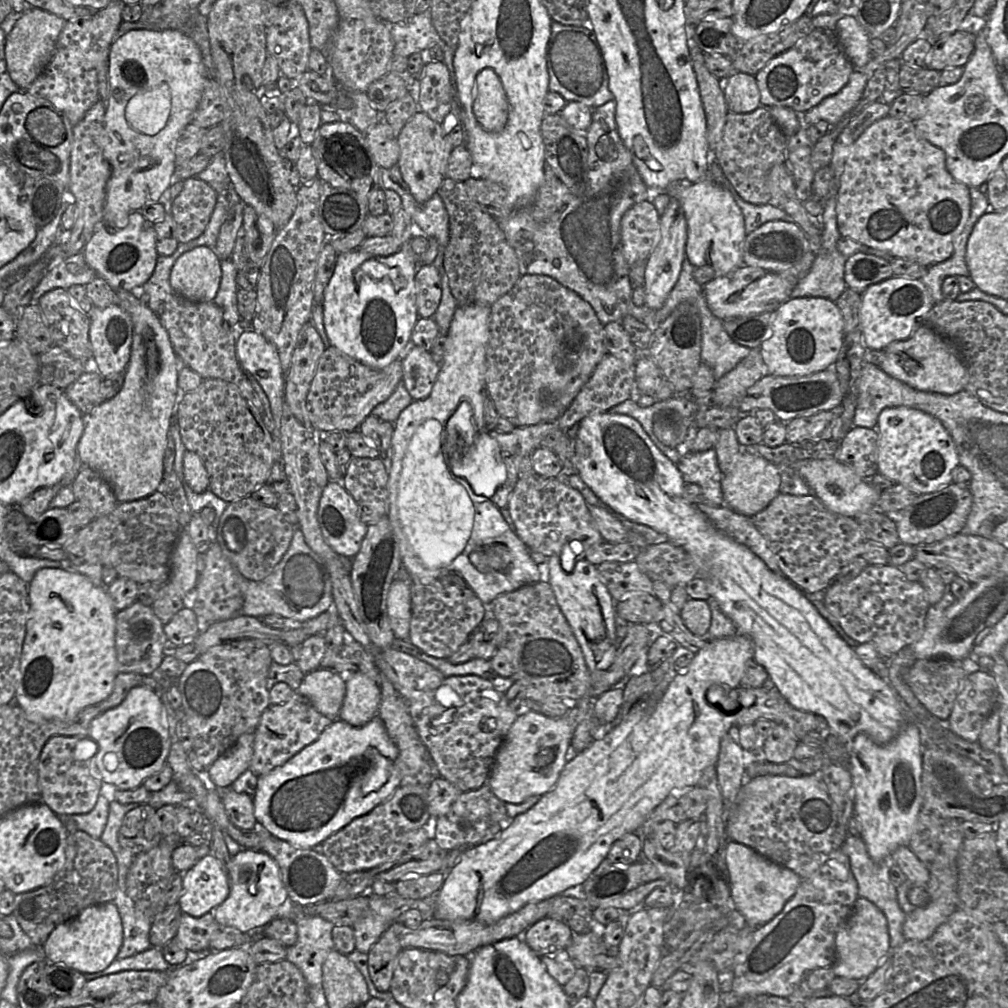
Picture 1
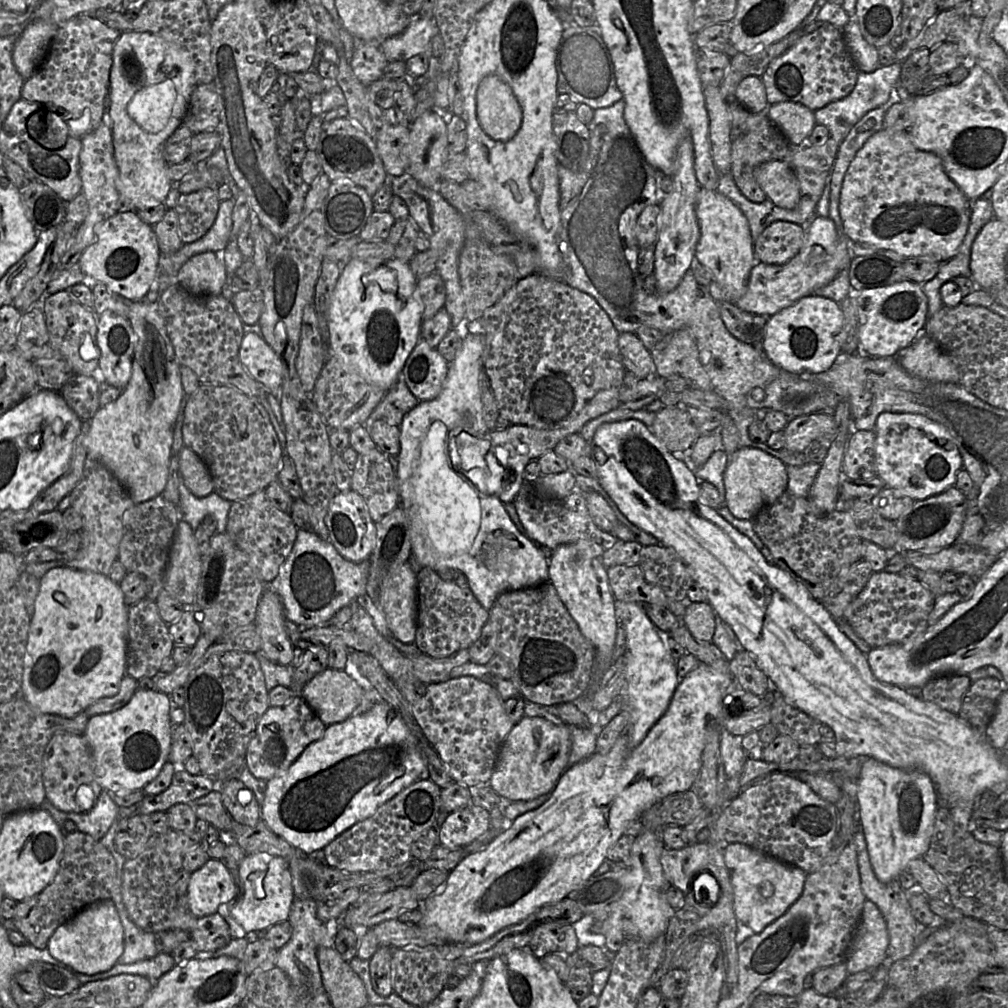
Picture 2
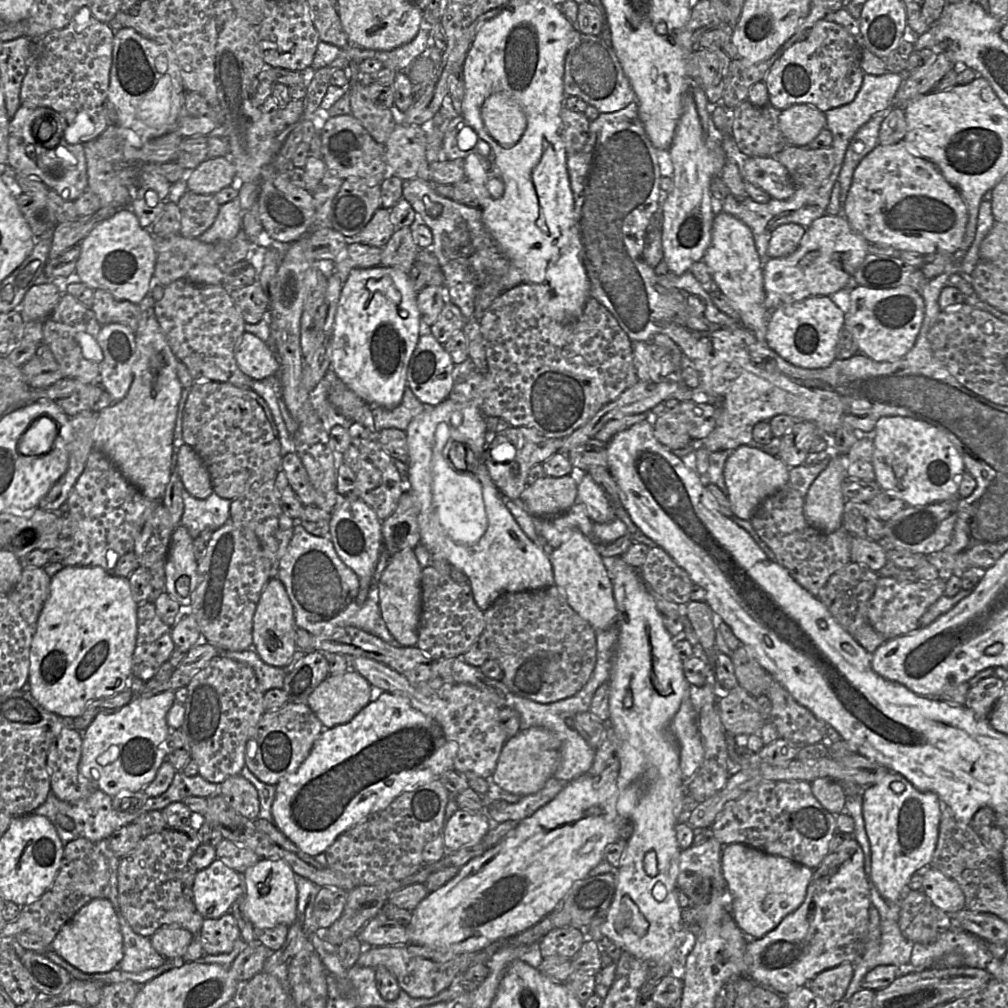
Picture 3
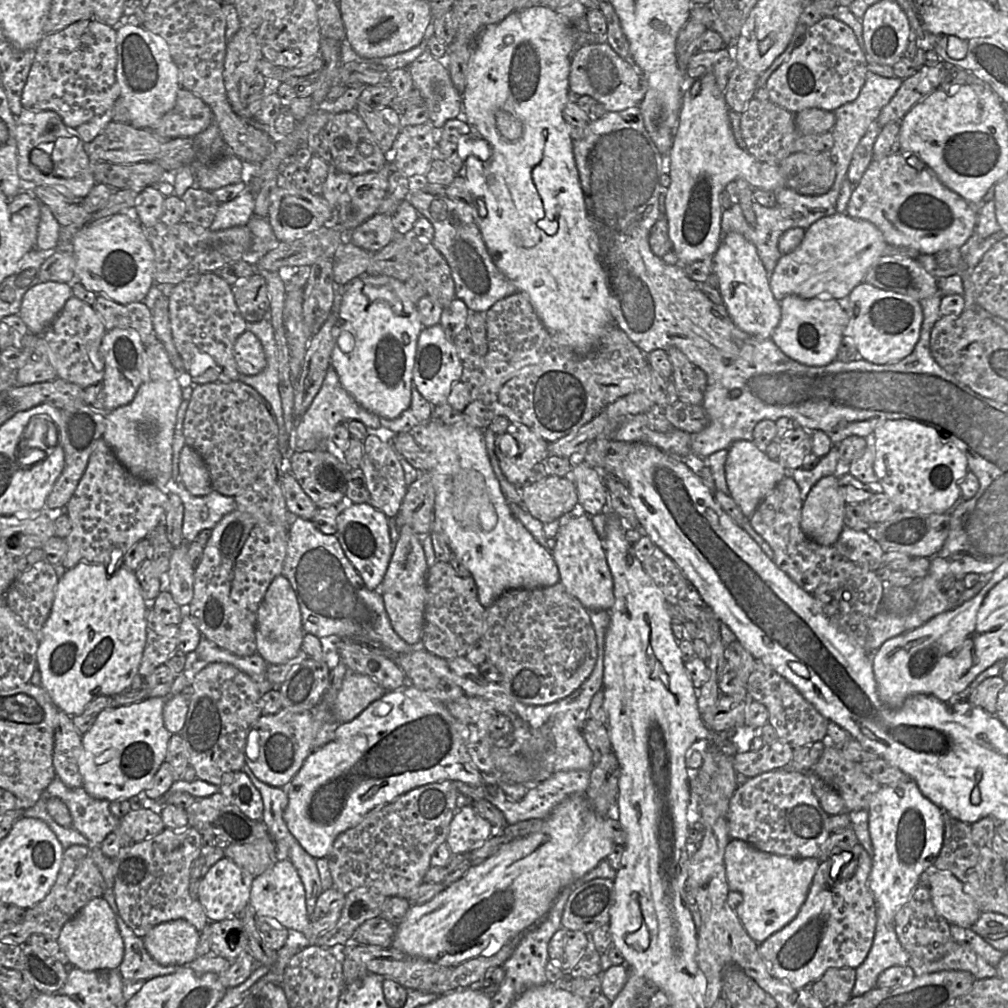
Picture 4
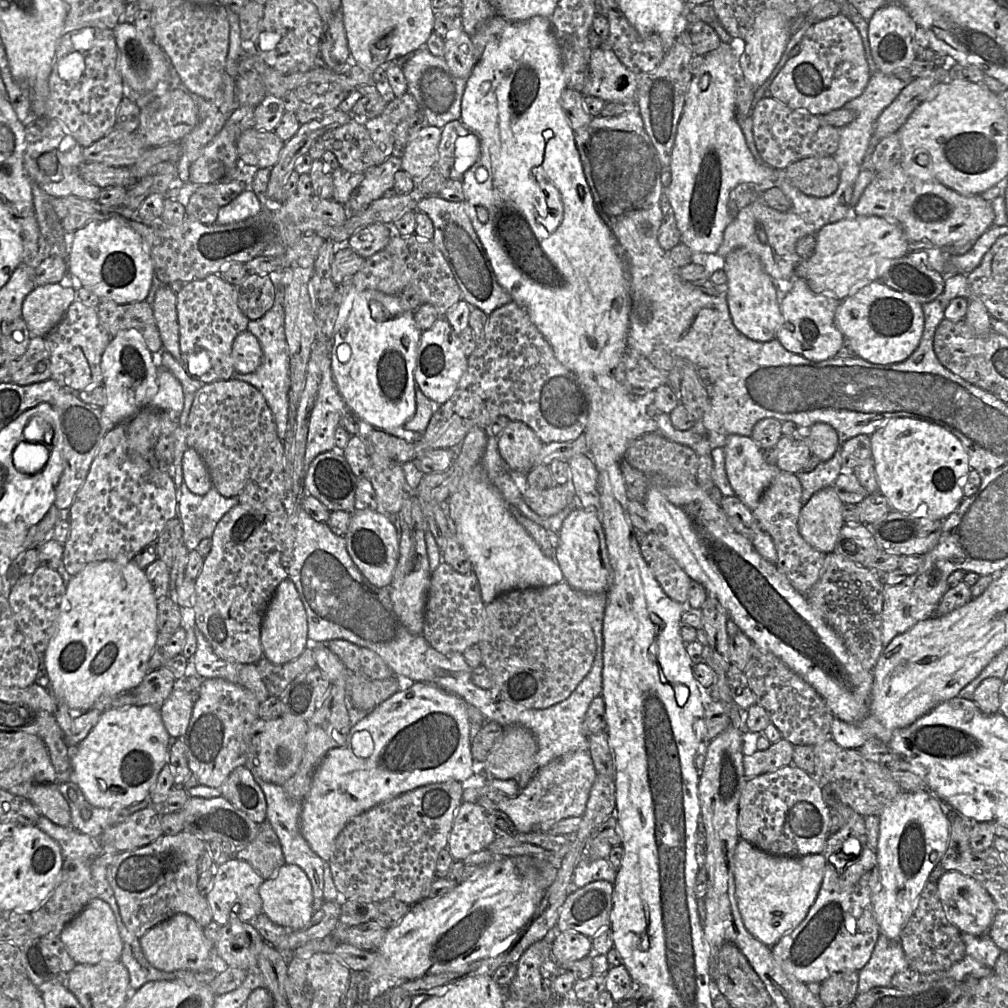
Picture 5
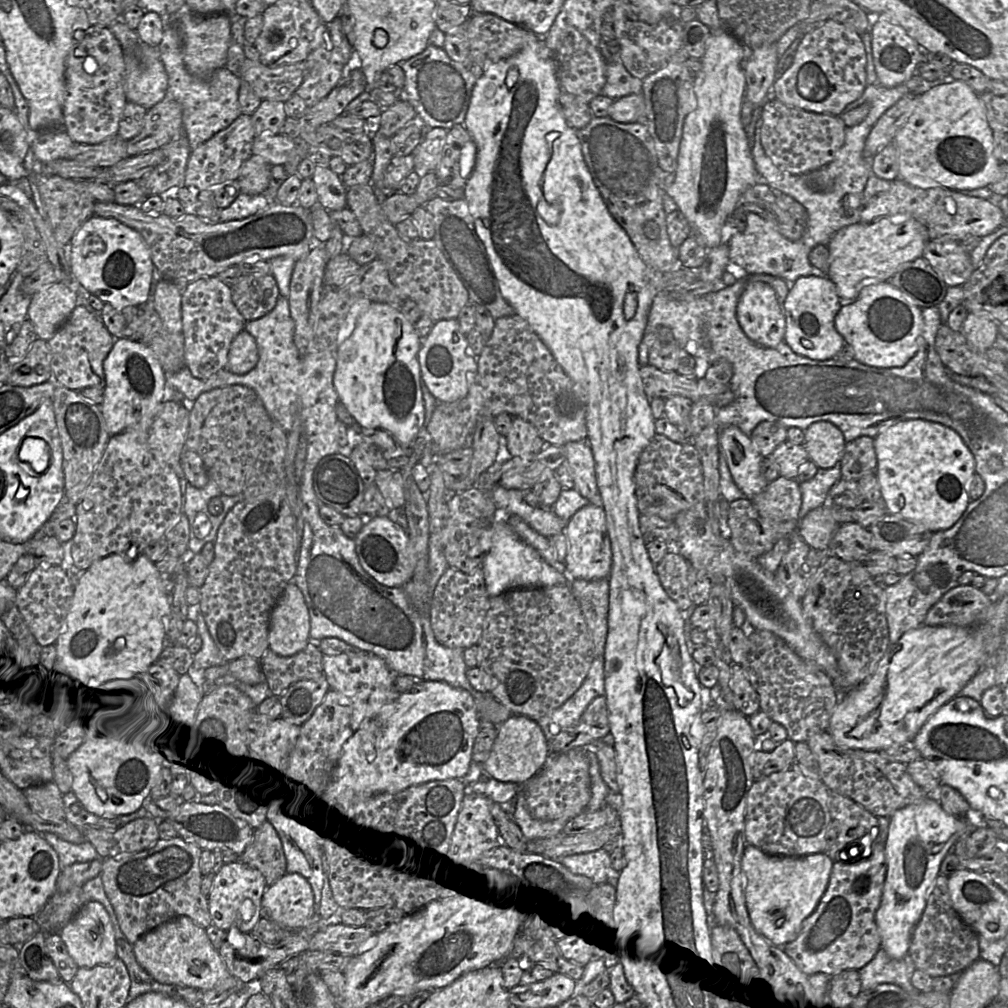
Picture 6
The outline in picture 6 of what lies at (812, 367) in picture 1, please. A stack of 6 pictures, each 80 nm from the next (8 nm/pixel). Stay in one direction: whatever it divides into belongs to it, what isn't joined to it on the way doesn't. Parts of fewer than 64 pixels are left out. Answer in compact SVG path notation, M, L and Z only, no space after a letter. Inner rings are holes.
M823 275L802 276L791 285L782 305L785 316L784 342L798 355L812 360L829 360L841 350L844 338L838 333L834 319L841 308L835 284Z

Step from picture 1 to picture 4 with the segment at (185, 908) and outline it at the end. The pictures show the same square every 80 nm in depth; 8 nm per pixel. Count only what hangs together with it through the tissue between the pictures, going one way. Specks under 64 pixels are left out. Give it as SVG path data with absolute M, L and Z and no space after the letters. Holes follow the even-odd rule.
M229 858L218 860L200 878L197 900L210 921L219 922L237 914L249 904L254 876Z

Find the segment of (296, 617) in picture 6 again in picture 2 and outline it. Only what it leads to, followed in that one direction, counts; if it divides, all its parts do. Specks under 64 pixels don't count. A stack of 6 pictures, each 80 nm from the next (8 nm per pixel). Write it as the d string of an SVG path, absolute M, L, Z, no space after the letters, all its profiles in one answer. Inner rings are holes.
M266 589L259 601L255 624L261 637L261 652L272 662L291 665L294 645L286 630L285 610L281 597Z

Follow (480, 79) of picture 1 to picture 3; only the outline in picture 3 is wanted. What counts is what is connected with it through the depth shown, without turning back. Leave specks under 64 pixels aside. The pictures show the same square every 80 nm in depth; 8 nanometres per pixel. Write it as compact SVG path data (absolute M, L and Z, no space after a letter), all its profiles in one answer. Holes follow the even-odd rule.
M504 93L492 94L484 101L481 118L488 134L501 145L515 144L526 128L523 111Z

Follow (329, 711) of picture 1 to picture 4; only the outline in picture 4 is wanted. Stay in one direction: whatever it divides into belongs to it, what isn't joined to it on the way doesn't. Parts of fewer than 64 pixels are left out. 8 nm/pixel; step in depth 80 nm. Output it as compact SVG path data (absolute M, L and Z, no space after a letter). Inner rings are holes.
M348 671L334 700L333 713L339 722L349 722L386 692L371 677Z

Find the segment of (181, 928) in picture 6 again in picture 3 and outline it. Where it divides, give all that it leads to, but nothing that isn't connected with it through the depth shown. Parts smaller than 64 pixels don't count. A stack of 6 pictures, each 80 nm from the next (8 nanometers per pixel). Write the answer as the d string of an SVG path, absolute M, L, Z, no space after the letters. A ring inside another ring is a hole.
M178 924L165 925L150 937L153 948L165 959L182 958L193 935Z

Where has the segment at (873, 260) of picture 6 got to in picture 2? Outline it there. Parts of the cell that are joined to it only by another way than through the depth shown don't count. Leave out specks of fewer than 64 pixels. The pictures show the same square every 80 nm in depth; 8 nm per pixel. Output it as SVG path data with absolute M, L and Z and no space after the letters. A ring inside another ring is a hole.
M815 216L805 226L805 240L799 253L782 265L757 262L750 272L746 293L734 303L748 313L772 316L801 298L812 295L829 284L840 271L838 239L834 222L829 217Z

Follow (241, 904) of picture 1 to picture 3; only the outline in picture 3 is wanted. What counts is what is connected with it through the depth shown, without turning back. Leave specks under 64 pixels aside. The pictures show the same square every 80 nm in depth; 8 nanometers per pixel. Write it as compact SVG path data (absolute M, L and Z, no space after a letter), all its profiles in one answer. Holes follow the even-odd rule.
M282 859L259 860L243 874L245 880L245 900L243 913L254 928L269 929L277 925L290 926L296 919L297 885L295 874Z

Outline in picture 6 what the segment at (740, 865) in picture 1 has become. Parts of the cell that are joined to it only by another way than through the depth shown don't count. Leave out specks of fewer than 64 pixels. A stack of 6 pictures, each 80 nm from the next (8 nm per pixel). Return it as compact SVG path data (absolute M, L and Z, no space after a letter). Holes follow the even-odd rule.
M747 844L741 861L745 878L745 898L755 930L777 947L783 948L798 935L803 921L817 908L831 874L833 862L825 853L785 857L765 854Z

